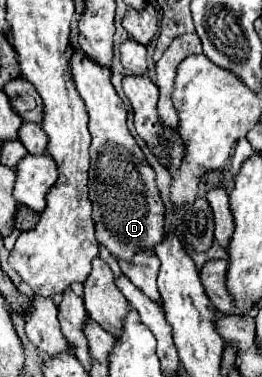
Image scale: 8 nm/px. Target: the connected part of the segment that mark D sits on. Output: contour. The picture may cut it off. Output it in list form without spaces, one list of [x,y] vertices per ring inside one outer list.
[[[75,48],[71,58],[71,72],[77,92],[81,94],[87,106],[89,132],[93,136],[89,148],[91,154],[89,200],[93,204],[95,238],[115,258],[123,260],[119,262],[123,274],[145,296],[161,304],[161,296],[155,284],[159,272],[159,258],[153,252],[139,252],[139,250],[155,250],[155,246],[163,242],[165,236],[165,204],[155,184],[155,170],[147,164],[145,154],[141,152],[141,148],[137,146],[135,138],[127,128],[127,110],[111,84],[111,70],[99,66],[91,58],[83,56],[81,50]]]

